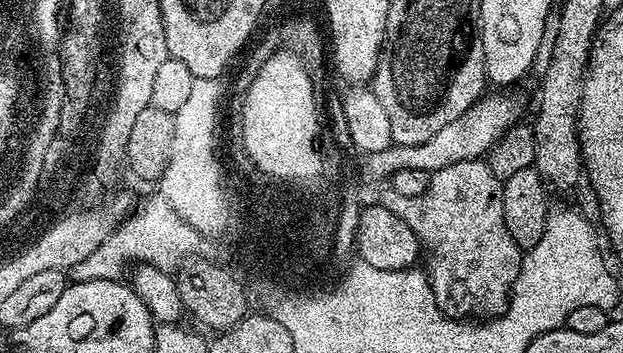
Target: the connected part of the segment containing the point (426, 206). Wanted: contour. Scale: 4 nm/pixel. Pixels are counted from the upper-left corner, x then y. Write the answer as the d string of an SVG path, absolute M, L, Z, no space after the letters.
M464 160L463 162L451 162L449 166L443 166L439 170L435 170L429 177L427 186L421 194L415 194L413 198L403 198L403 194L395 194L390 191L387 198L384 197L383 203L387 210L391 210L391 214L395 214L399 218L403 218L403 222L407 222L407 226L411 228L415 234L418 245L422 249L429 251L429 268L427 267L427 275L429 285L435 296L435 302L441 307L441 311L446 314L452 314L457 318L465 318L474 312L477 318L492 318L504 314L505 309L509 306L509 298L513 290L513 283L516 282L517 276L521 272L521 257L523 250L515 242L515 238L511 238L511 234L505 225L503 218L503 190L501 189L502 180L495 178L495 174L491 174L491 166L484 160Z

